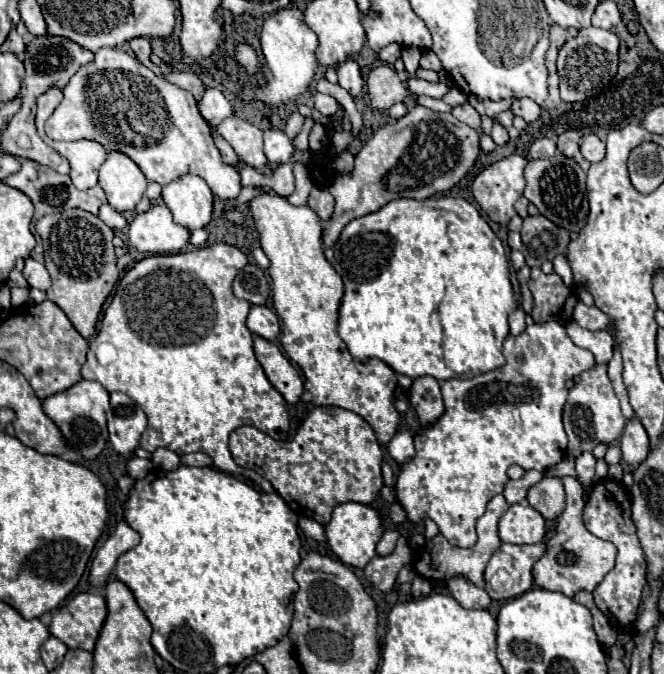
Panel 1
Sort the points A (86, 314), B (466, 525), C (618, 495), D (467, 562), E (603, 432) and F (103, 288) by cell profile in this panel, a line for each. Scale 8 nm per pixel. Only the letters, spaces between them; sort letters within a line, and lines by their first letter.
A F
B
C
D
E

